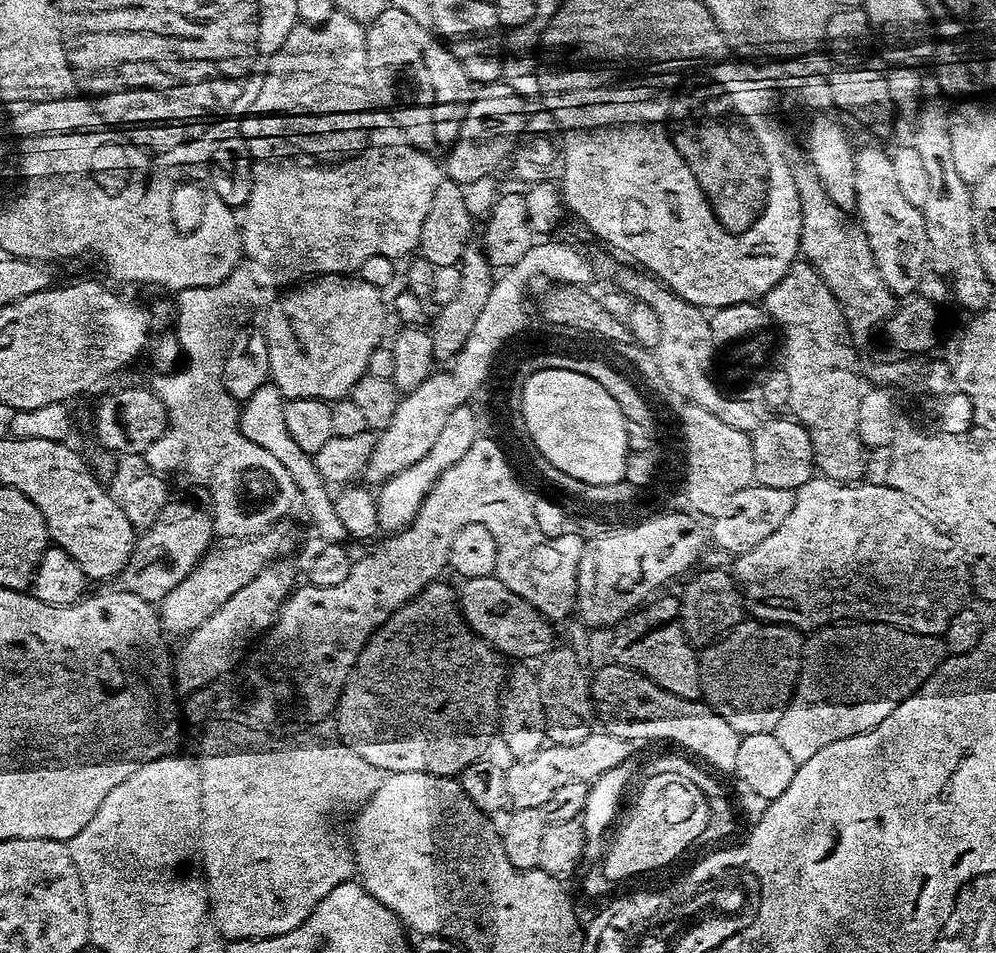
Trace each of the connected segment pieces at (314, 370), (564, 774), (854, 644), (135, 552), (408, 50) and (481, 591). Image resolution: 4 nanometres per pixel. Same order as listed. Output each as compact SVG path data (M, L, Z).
M352 274L343 276L318 276L301 283L295 290L285 291L268 308L268 317L264 320L262 331L268 339L270 350L270 380L281 392L285 400L297 400L298 398L319 398L329 402L343 400L351 393L354 382L362 378L368 371L368 359L375 348L381 347L384 336L384 300L381 289L370 286L365 280L357 278Z
M593 730L585 740L574 746L545 743L544 747L539 748L534 754L513 759L512 765L507 765L505 771L507 803L512 806L524 805L543 809L544 804L550 802L550 797L560 787L574 782L586 782L590 785L614 766L633 759L632 748L634 748L633 741L618 738L603 730Z
M848 622L843 626L825 627L813 636L816 637L809 642L808 653L805 656L803 653L794 681L796 693L789 700L787 697L774 729L778 742L782 742L797 765L806 762L806 758L814 758L822 746L830 746L830 742L838 742L838 738L850 738L878 726L890 710L918 691L946 658L944 641L940 636L905 632L888 624Z
M169 499L168 504L162 506L162 514L154 518L154 526L143 529L137 535L136 545L132 547L130 558L118 577L119 587L130 594L138 594L138 598L142 598L148 604L159 605L160 601L166 598L166 594L170 594L170 590L178 586L178 582L182 582L196 569L213 540L212 513L207 507L199 508L188 500Z
M387 7L367 25L366 62L377 101L404 131L406 139L429 154L451 148L474 92L467 74L447 47L429 29L418 26L410 14Z
M494 574L464 580L461 585L458 588L458 607L465 624L497 652L505 657L513 656L511 659L516 662L532 662L532 659L535 661L543 657L554 646L553 621L534 610L530 602L518 598L514 590L502 586L502 582Z

